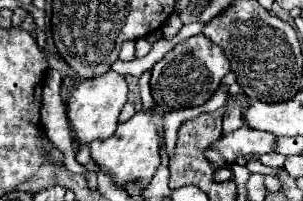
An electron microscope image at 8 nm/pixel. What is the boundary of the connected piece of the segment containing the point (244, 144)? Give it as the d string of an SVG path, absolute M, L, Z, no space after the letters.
M241 126L239 130L217 140L217 144L213 144L213 148L209 148L207 158L217 168L223 168L225 164L229 166L231 162L235 162L239 156L271 154L271 152L275 152L275 142L277 142L277 136L273 136L271 132Z

